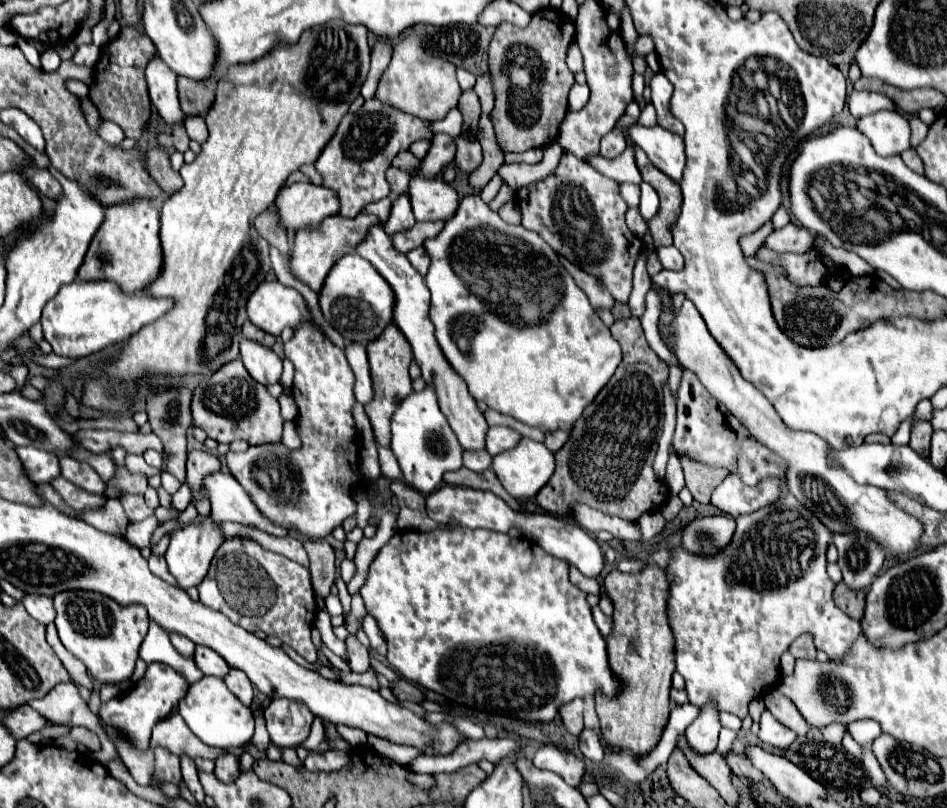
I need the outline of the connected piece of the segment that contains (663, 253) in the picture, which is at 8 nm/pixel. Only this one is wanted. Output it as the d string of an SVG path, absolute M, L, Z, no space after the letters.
M666 246L666 248L658 248L658 258L662 262L662 266L666 270L682 270L684 268L684 258L682 254L674 248L674 246Z

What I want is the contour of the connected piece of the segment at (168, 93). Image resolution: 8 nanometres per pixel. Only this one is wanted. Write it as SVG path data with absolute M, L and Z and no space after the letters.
M154 56L146 66L146 84L148 84L150 100L160 112L162 120L170 126L186 118L178 104L176 80L178 76L172 74L172 70L168 70L168 66L164 66L164 62L160 62L158 56Z

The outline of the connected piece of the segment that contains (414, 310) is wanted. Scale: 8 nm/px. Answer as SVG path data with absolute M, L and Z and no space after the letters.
M374 226L366 240L356 248L356 254L360 254L362 258L366 258L380 274L382 278L392 286L394 294L396 294L396 306L394 306L394 324L396 328L404 334L404 338L410 342L412 346L412 354L416 364L422 370L422 376L426 382L436 386L436 394L440 400L440 408L446 414L452 430L456 432L460 446L464 450L484 450L486 448L486 432L488 432L488 424L484 420L484 414L480 412L480 408L476 406L476 400L468 394L466 382L454 374L452 366L448 366L448 360L444 358L436 338L434 338L434 326L428 320L428 308L430 308L430 292L426 290L424 278L412 268L412 264L408 262L406 254L398 252L392 246L390 236L382 230L382 226Z

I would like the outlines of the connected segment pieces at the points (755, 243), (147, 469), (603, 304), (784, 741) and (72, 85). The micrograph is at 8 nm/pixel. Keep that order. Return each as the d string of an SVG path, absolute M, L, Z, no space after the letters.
M768 222L768 224L764 224L760 230L756 230L754 234L748 234L748 236L740 238L740 246L742 246L744 254L746 254L746 256L754 256L756 250L758 250L758 246L762 246L762 240L764 240L772 230L774 230L774 228L772 228L772 224Z
M126 454L124 464L126 464L126 468L128 468L132 474L144 474L144 476L152 476L152 474L161 473L159 469L153 468L146 464L142 456L136 456L136 454Z
M560 258L560 262L562 262L562 266L570 272L570 276L574 278L574 282L586 292L586 296L588 296L588 300L590 300L590 304L592 304L594 308L612 308L612 306L614 306L612 294L608 294L606 286L604 286L598 278L586 274L584 270L580 270L578 266L574 266L572 262L568 262L568 260L564 260L564 258Z
M768 710L762 712L760 716L760 732L758 732L758 738L770 746L776 746L776 748L786 748L794 742L796 734L786 728L784 724L780 724Z
M68 80L68 82L66 82L66 88L68 88L74 96L78 96L78 98L88 98L88 84L84 84L84 82L80 82L80 80Z

